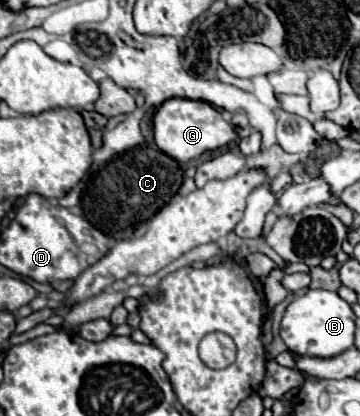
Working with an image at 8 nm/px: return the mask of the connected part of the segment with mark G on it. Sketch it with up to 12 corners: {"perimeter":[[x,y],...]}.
{"perimeter":[[165,100],[153,118],[159,150],[185,164],[239,144],[203,100]]}

